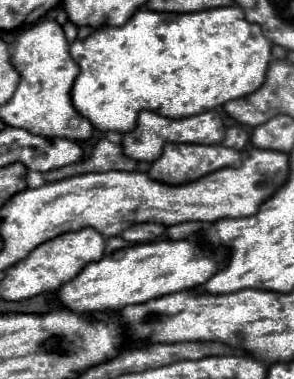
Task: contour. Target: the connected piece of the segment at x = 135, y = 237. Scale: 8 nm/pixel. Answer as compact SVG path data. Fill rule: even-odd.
M139 223L129 227L125 233L121 233L121 237L129 243L147 243L161 237L163 233L165 233L165 225L161 223Z

